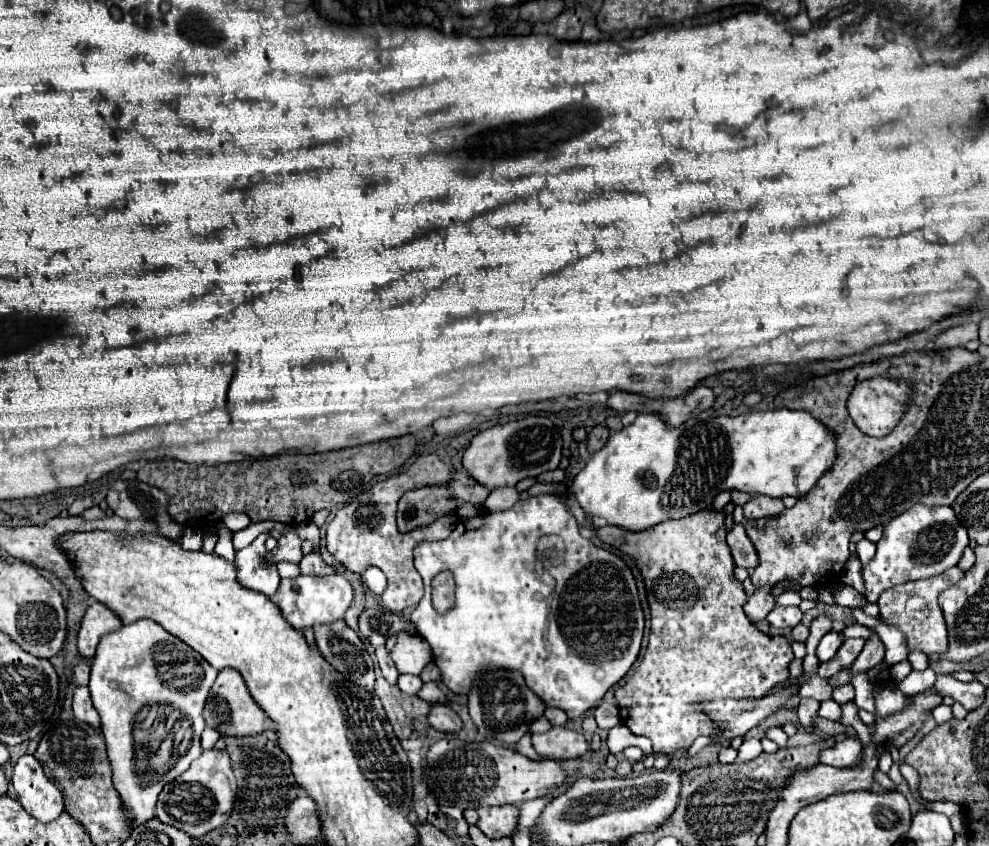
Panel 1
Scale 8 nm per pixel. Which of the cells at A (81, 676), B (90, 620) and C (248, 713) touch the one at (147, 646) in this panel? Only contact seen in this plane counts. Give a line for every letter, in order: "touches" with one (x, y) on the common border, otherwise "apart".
A: touches (89, 672)
B: touches (102, 636)
C: touches (206, 699)

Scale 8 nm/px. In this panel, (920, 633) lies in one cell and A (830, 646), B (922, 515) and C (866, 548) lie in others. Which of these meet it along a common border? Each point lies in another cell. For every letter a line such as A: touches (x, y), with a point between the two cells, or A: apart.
A: apart
B: touches (914, 580)
C: apart

